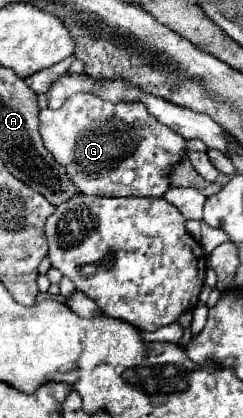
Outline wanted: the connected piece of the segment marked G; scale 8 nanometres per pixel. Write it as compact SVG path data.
M76 93L60 109L40 111L40 135L46 149L64 163L72 181L84 195L112 195L112 197L160 197L168 185L168 173L172 165L180 161L184 151L184 137L170 127L158 123L140 103L108 103L92 97L90 93Z

